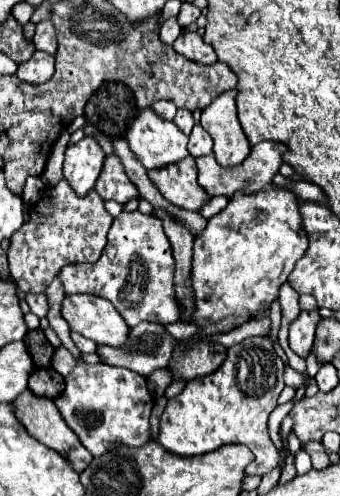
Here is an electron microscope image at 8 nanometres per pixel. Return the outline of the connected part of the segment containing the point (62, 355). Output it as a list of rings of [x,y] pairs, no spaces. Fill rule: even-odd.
[[[64,346],[56,348],[56,356],[52,358],[52,368],[54,368],[58,374],[68,376],[68,372],[72,372],[74,364],[76,364],[74,356],[72,356],[72,354],[70,354],[70,352],[68,352]]]

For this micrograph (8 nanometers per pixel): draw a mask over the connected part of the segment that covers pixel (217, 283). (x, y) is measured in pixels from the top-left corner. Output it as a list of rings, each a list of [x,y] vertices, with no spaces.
[[[272,186],[252,196],[232,196],[228,206],[212,216],[194,240],[190,276],[194,312],[188,322],[200,330],[194,342],[180,340],[176,344],[176,352],[168,364],[172,378],[188,382],[214,372],[224,358],[214,354],[216,344],[210,336],[226,334],[270,308],[306,248],[308,238],[300,226],[298,198],[292,192]]]

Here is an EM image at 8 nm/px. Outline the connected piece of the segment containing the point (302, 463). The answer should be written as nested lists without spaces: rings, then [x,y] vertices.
[[[298,450],[294,454],[294,466],[296,466],[296,472],[302,476],[304,472],[312,470],[312,464],[310,464],[310,456],[304,452],[304,450]]]

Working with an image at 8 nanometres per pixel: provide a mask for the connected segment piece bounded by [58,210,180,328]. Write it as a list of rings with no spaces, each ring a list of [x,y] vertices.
[[[122,211],[108,232],[108,244],[96,264],[68,264],[60,270],[66,294],[94,294],[110,300],[132,328],[140,322],[168,324],[180,320],[174,296],[174,258],[160,218]]]

